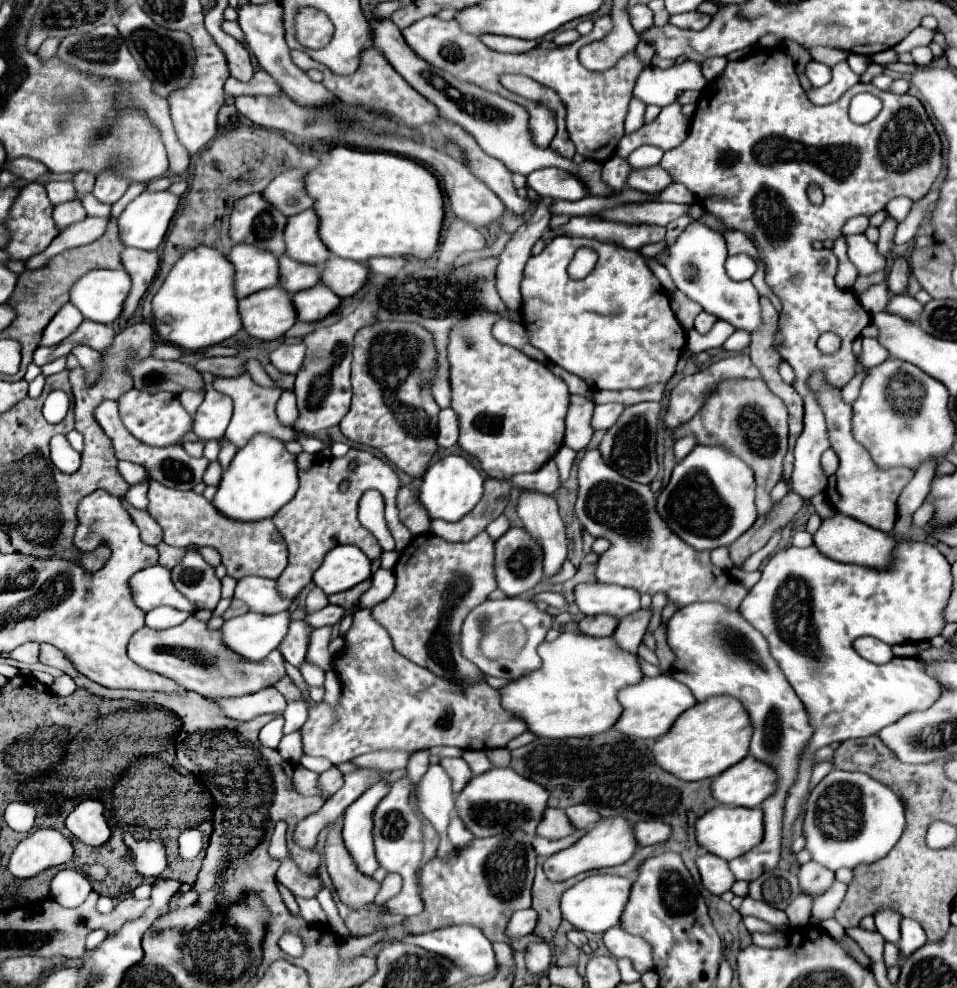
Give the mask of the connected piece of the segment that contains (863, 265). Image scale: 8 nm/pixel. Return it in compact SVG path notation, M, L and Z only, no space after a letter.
M850 235L846 237L850 251L850 261L858 269L858 275L872 275L876 271L882 271L886 267L886 259L880 257L876 243L870 243L864 235Z

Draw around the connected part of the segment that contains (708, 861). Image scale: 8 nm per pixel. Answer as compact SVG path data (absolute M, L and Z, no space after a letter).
M710 853L702 855L696 859L696 865L702 875L702 885L714 895L722 895L722 893L730 891L730 887L736 881L728 863L716 855L710 855Z

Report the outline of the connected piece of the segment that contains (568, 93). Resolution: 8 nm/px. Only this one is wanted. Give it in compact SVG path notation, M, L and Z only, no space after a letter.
M604 15L604 17L596 19L594 29L588 35L582 35L578 41L574 41L570 45L558 47L552 41L540 41L532 51L526 51L520 55L508 55L508 53L498 53L498 51L488 49L478 37L464 33L454 19L442 21L438 17L424 17L424 19L412 23L410 27L406 27L402 31L402 35L404 35L406 43L410 45L410 49L416 51L416 55L420 55L420 59L432 63L432 67L448 71L450 75L456 75L456 79L466 79L468 83L476 83L478 87L498 93L500 97L504 97L508 101L520 103L530 115L528 123L530 123L530 131L532 131L532 141L538 147L550 145L557 129L555 115L550 115L550 111L542 105L536 105L524 97L510 93L500 83L500 75L518 73L518 75L532 77L534 81L538 81L546 87L552 87L560 95L560 99L566 107L566 129L568 129L572 143L576 145L576 151L588 161L604 163L614 155L618 141L624 135L624 117L628 111L628 103L632 99L632 87L642 71L642 65L634 53L622 57L612 69L608 69L604 73L594 73L580 65L578 49L586 43L596 41L598 37L602 39L610 31L610 27L612 27L612 21L608 15Z

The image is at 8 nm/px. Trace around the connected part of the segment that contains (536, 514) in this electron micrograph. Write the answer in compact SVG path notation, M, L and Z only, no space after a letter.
M524 491L518 501L518 517L524 523L524 529L532 535L532 539L540 545L544 553L544 577L550 579L562 571L562 565L568 555L568 539L566 539L566 527L558 513L558 505L550 495L536 493L536 491Z

